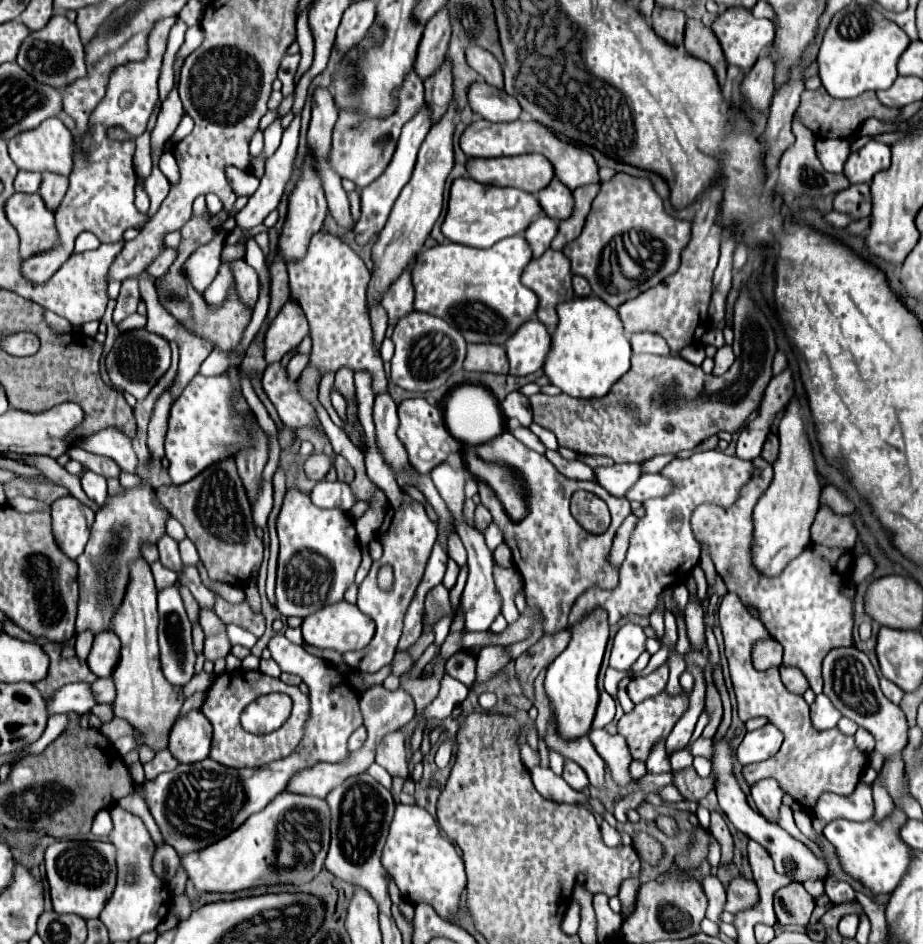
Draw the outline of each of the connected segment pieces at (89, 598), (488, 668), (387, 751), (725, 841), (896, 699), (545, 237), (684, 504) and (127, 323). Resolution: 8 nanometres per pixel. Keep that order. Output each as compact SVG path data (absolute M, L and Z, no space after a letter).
M141 480L137 488L123 488L121 494L109 496L105 506L95 514L91 528L91 538L85 552L77 562L77 582L79 582L79 612L77 612L77 634L91 632L93 636L101 632L111 632L111 620L117 614L127 584L129 584L129 564L141 558L143 544L157 544L165 534L165 522L169 514L155 506L151 494L151 482Z
M487 646L481 648L477 656L477 682L489 680L497 670L501 670L509 662L503 646Z
M391 732L387 734L379 748L377 748L377 758L375 762L379 766L383 766L393 778L399 776L399 778L407 778L409 772L407 772L407 752L405 752L405 738L401 732Z
M711 812L711 826L709 826L709 830L717 838L717 842L721 844L721 866L733 864L733 838L731 838L731 834L727 830L727 824L721 818L721 814Z
M881 678L881 690L883 690L883 694L885 694L893 704L899 704L901 698L903 698L903 690L901 690L897 684L889 682L887 678Z
M539 216L531 222L531 226L527 226L525 240L529 242L529 246L533 250L533 258L541 256L549 248L551 240L557 234L557 228L559 228L557 220L551 220L549 216Z
M717 450L693 454L687 460L671 460L661 472L661 476L673 480L673 492L665 498L651 498L643 502L645 516L641 516L629 538L629 552L619 570L619 586L613 590L603 590L599 586L587 588L573 604L569 624L581 620L587 612L601 606L609 614L609 624L617 624L619 620L637 614L651 616L653 610L659 608L659 594L667 586L687 578L697 564L701 548L693 540L693 532L689 528L689 514L703 502L711 502L717 506L731 506L743 484L753 476L753 464L735 456L727 456Z
M135 312L135 314L127 316L127 318L119 324L119 330L121 330L121 332L125 332L125 330L137 330L137 328L143 328L145 322L147 322L147 318L145 318L145 316L139 316L139 314Z

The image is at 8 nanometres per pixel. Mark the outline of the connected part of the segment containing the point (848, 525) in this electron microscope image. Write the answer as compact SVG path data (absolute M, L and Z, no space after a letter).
M821 506L817 518L811 526L811 542L827 548L845 548L853 550L857 532L849 516L837 516L829 508Z

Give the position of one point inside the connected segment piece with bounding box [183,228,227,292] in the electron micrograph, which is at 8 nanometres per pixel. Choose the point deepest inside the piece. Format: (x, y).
(201, 266)

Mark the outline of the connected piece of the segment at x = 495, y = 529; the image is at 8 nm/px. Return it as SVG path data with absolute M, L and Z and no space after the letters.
M491 522L487 526L487 530L483 532L483 536L485 536L485 544L487 544L489 550L495 550L503 542L503 534L501 534L501 530L499 530L499 526L495 522Z

